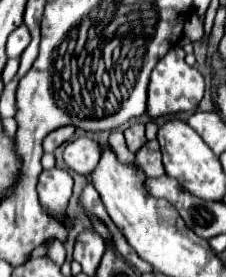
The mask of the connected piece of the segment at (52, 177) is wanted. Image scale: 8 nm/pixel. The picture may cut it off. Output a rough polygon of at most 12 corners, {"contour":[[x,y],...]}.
{"contour":[[48,169],[38,177],[40,203],[62,213],[72,195],[66,169]]}

